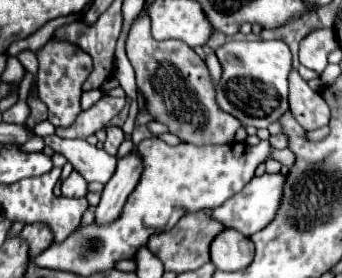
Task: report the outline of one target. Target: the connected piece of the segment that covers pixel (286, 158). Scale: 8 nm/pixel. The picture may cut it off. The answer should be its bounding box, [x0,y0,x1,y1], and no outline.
[267,137,295,167]

